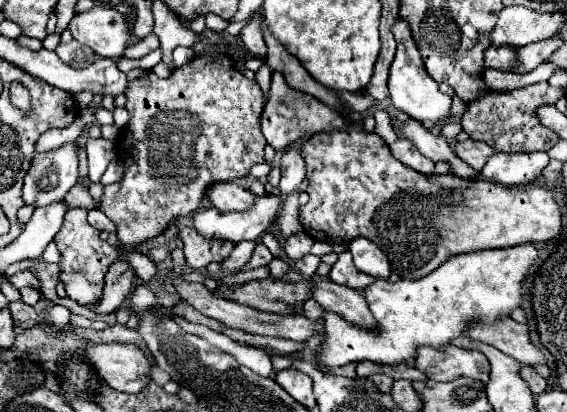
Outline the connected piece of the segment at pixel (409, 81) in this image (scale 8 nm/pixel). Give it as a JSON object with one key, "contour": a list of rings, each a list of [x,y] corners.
{"contour":[[[400,17],[392,25],[392,35],[394,35],[396,43],[398,43],[396,57],[394,57],[392,67],[390,67],[390,79],[388,79],[388,89],[390,89],[392,105],[396,109],[408,113],[416,121],[426,121],[426,119],[436,121],[436,119],[442,119],[444,115],[448,115],[452,99],[448,95],[440,93],[438,91],[438,83],[428,75],[428,71],[424,67],[424,61],[422,61],[422,55],[418,53],[418,47],[416,47],[416,43],[412,39],[408,21]]]}

